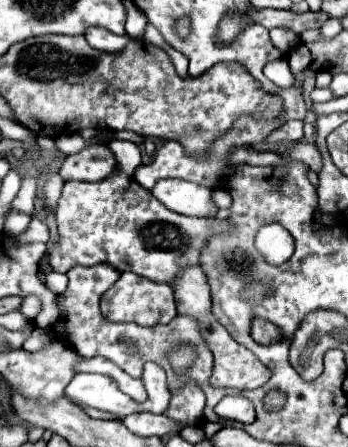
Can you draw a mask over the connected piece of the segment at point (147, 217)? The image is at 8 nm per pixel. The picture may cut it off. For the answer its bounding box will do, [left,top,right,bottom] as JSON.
[48,141,230,283]

